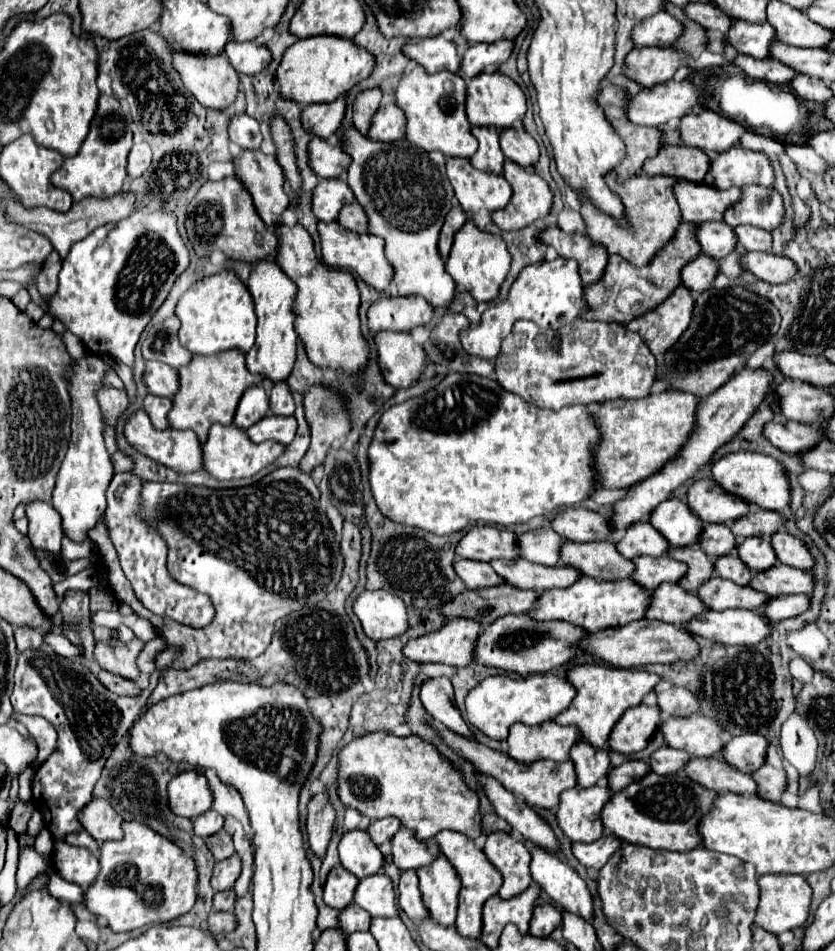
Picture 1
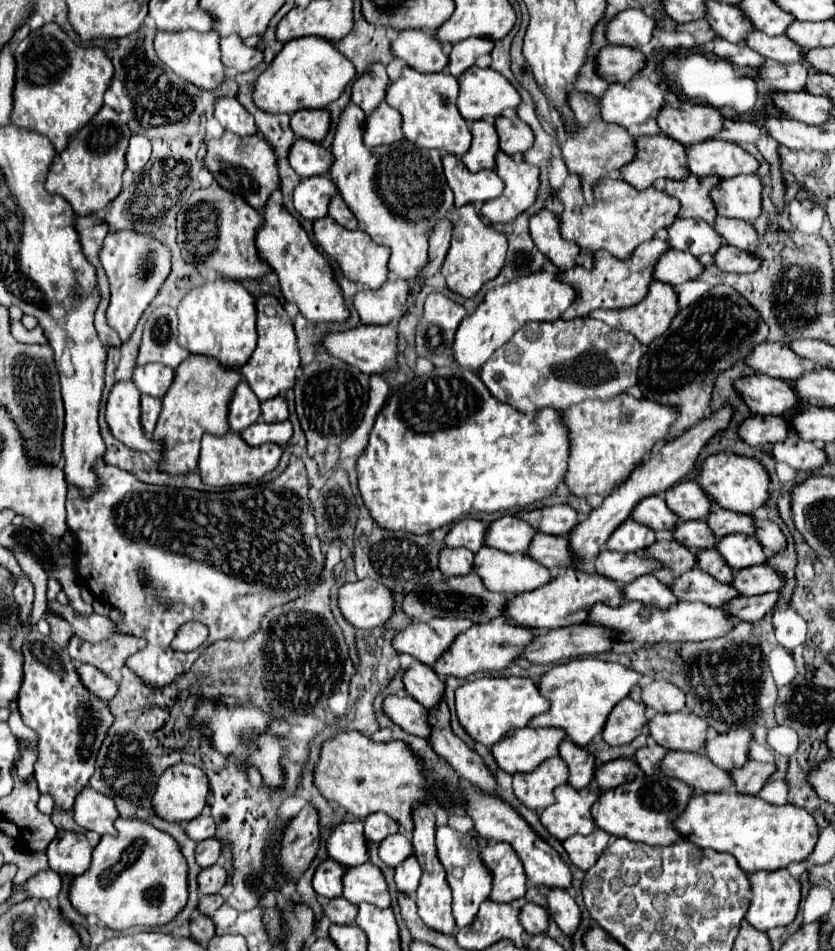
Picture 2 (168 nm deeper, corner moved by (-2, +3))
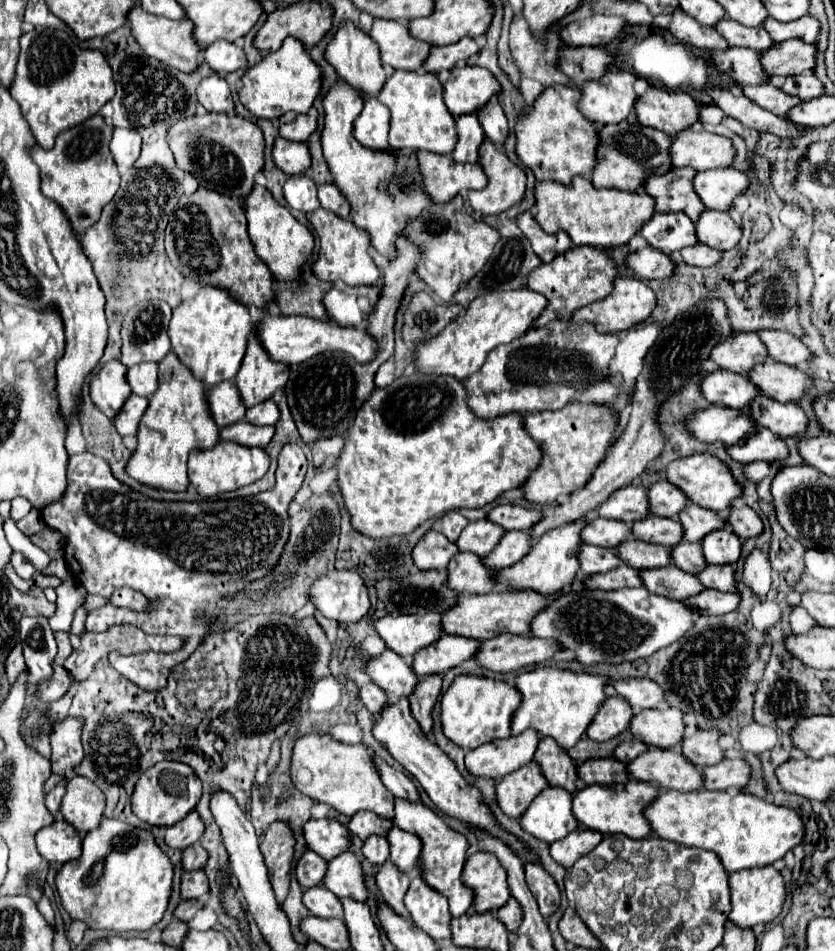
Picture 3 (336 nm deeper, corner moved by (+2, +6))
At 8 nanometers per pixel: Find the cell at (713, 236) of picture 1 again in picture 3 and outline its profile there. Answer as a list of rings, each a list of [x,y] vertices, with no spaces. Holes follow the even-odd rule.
[[[683,212],[653,214],[653,218],[641,228],[639,234],[643,238],[647,238],[653,248],[667,252],[667,254],[699,242],[697,232],[695,232],[695,224]],[[663,244],[665,244],[665,248],[663,248]],[[671,244],[683,244],[683,246],[675,248]]]

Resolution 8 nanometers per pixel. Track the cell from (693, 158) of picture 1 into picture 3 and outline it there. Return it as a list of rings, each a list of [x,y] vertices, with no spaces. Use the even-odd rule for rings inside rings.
[[[619,122],[609,126],[599,126],[601,146],[599,146],[599,162],[593,170],[591,182],[597,188],[617,188],[627,192],[641,190],[641,184],[645,184],[645,176],[657,174],[657,172],[669,172],[669,144],[671,138],[655,128],[641,126],[639,122]]]

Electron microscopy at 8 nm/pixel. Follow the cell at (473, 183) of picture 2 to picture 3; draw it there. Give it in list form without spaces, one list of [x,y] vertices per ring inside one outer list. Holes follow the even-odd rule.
[[[417,152],[425,190],[435,202],[451,202],[461,190],[481,190],[489,182],[479,164],[459,164],[451,154]]]

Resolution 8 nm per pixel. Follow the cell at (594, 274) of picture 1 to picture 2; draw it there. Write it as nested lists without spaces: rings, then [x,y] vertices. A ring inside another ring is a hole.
[[[543,209],[529,219],[531,239],[537,243],[539,251],[561,271],[565,267],[589,267],[589,255],[573,241],[561,241],[555,213]]]

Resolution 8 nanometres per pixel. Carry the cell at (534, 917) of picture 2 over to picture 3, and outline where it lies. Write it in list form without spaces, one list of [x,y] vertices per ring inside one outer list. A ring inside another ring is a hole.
[[[509,900],[499,912],[497,916],[501,918],[501,922],[507,926],[509,932],[517,932],[517,928],[521,926],[521,904],[517,904],[517,900]]]

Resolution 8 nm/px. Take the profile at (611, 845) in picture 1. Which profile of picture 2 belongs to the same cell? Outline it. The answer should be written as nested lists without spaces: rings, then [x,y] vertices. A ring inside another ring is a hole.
[[[595,829],[591,835],[573,835],[565,839],[563,847],[569,855],[569,861],[575,867],[587,871],[597,861],[597,855],[601,855],[601,851],[607,847],[609,839],[611,839],[609,833]]]

